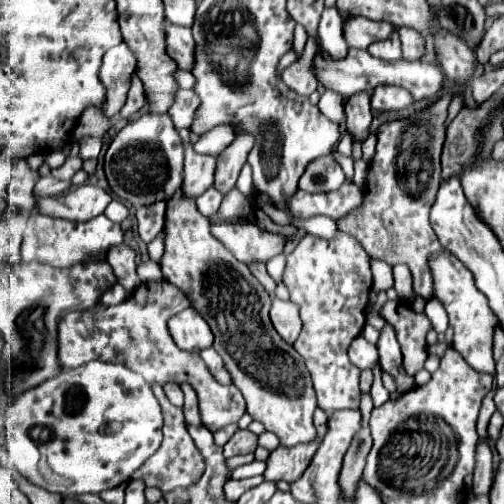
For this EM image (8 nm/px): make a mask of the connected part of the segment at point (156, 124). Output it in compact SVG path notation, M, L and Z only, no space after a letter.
M146 112L128 122L114 138L104 158L104 172L116 198L140 208L158 200L170 200L182 186L184 144L168 114Z

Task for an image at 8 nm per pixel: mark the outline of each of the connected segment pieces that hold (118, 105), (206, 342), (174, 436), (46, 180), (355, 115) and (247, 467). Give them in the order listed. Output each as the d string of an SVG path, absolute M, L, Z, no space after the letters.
M124 42L104 54L98 76L106 88L106 96L104 96L104 102L100 108L106 118L116 120L120 116L134 68L136 68L136 58Z
M186 308L178 316L174 316L168 322L168 330L176 346L186 352L200 352L204 348L210 348L214 340L208 324L198 312L194 312L194 308Z
M152 386L158 402L162 404L162 414L164 414L164 440L160 444L160 448L156 450L154 456L150 456L140 468L138 472L134 472L132 478L142 478L146 482L146 486L156 486L160 488L162 492L170 492L174 488L186 488L190 484L194 484L202 472L204 472L204 458L200 456L198 448L194 446L190 434L184 434L184 426L170 426L166 424L166 398L164 398L164 392L160 386Z
M44 176L36 182L34 194L36 196L58 196L58 194L66 192L70 186L72 186L72 182L62 182L62 180L56 180L54 176Z
M358 92L346 98L346 128L354 138L366 138L370 132L372 122L372 108L370 108L370 94Z
M250 462L250 464L244 464L244 466L238 466L236 470L230 472L230 480L242 480L242 478L250 478L250 476L256 476L256 474L264 474L266 470L266 462Z

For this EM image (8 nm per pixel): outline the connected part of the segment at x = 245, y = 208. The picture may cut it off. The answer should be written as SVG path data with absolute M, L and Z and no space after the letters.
M236 188L234 192L230 192L230 196L224 196L224 202L218 210L216 216L210 218L212 224L216 222L230 222L232 218L248 218L252 214L252 206L248 202L248 198L244 198Z

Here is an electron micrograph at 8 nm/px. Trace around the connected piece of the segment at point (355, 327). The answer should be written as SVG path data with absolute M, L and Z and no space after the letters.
M338 232L334 240L324 240L306 234L294 252L286 258L284 284L290 290L290 300L300 308L304 328L294 342L294 348L304 356L312 374L318 408L328 416L336 410L358 410L360 404L360 370L348 360L348 346L364 328L364 308L368 308L368 294L372 288L370 258L364 248L348 234Z

